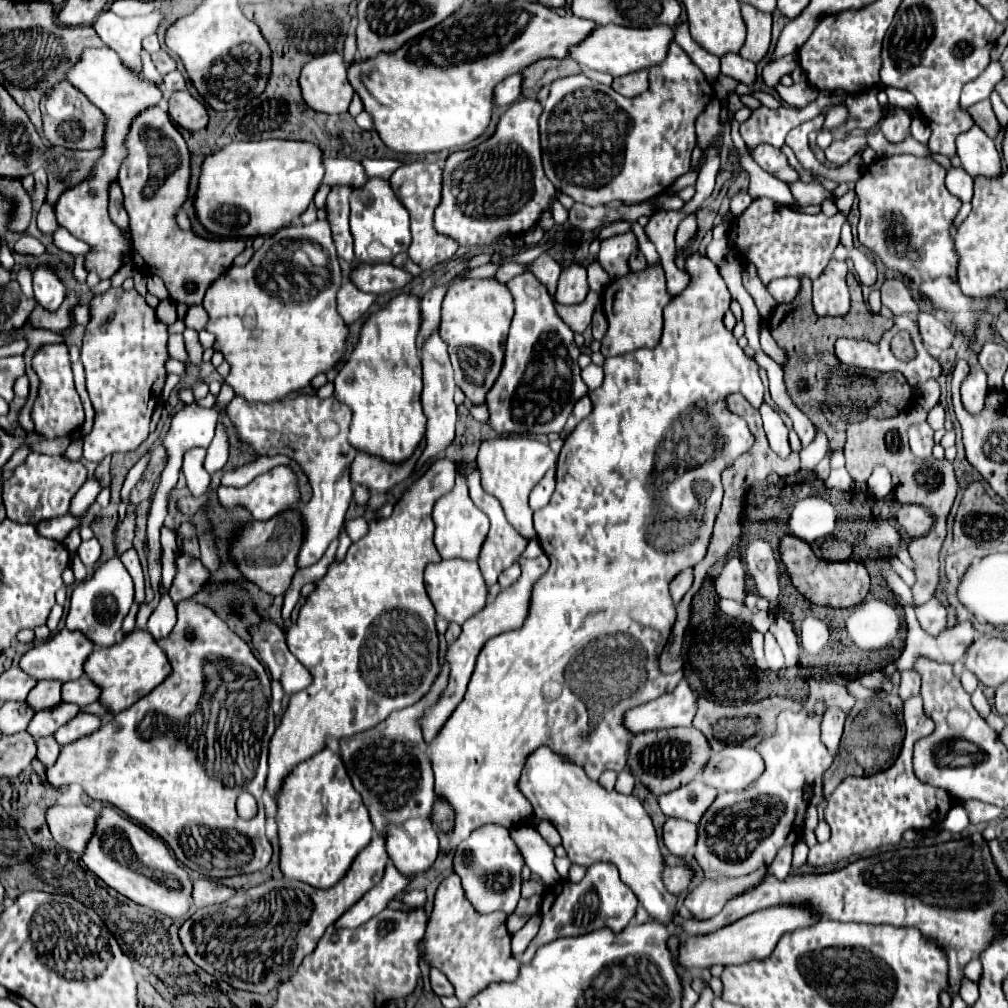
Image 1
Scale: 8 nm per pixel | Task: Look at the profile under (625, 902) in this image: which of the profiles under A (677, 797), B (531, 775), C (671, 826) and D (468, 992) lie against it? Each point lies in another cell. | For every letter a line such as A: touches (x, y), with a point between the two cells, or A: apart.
A: apart
B: touches (619, 876)
C: apart
D: touches (517, 959)

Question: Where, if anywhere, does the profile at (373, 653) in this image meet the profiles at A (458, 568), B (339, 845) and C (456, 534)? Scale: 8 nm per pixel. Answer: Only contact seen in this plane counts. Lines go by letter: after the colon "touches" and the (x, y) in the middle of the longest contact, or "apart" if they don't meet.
A: touches (425, 585)
B: touches (296, 766)
C: touches (433, 517)

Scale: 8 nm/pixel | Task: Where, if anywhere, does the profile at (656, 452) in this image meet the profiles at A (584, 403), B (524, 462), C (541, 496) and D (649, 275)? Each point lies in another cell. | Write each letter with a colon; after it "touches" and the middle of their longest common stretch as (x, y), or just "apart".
A: touches (583, 419)
B: touches (533, 524)
C: touches (551, 495)
D: touches (646, 347)

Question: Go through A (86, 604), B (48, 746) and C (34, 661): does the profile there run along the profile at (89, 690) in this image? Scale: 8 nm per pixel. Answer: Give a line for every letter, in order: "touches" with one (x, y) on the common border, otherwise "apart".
A: apart
B: apart
C: touches (74, 680)

